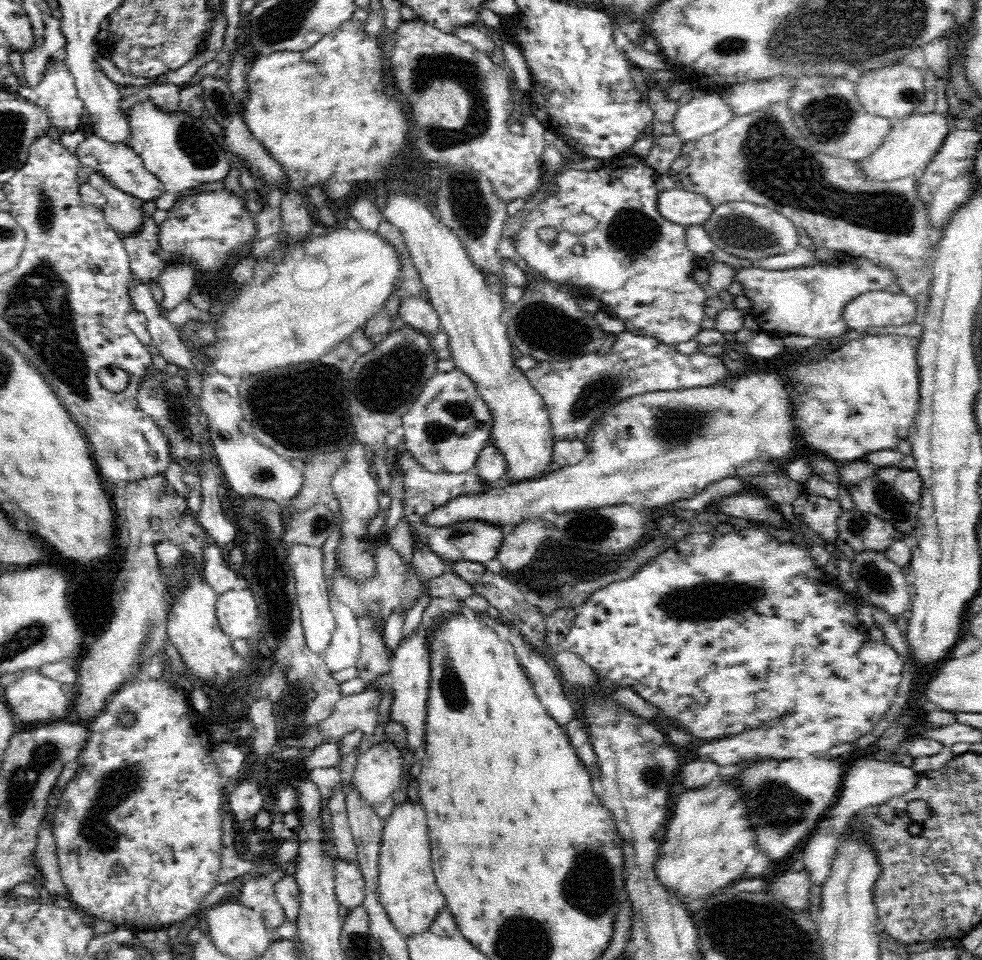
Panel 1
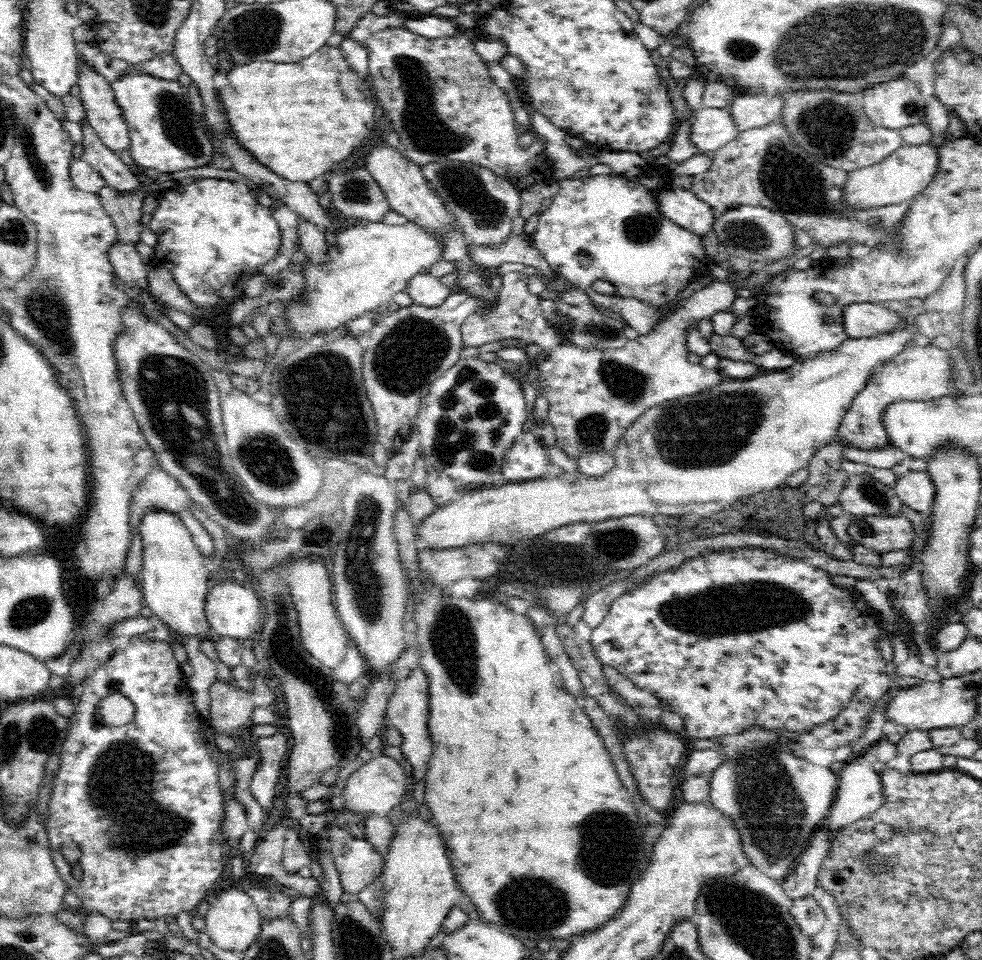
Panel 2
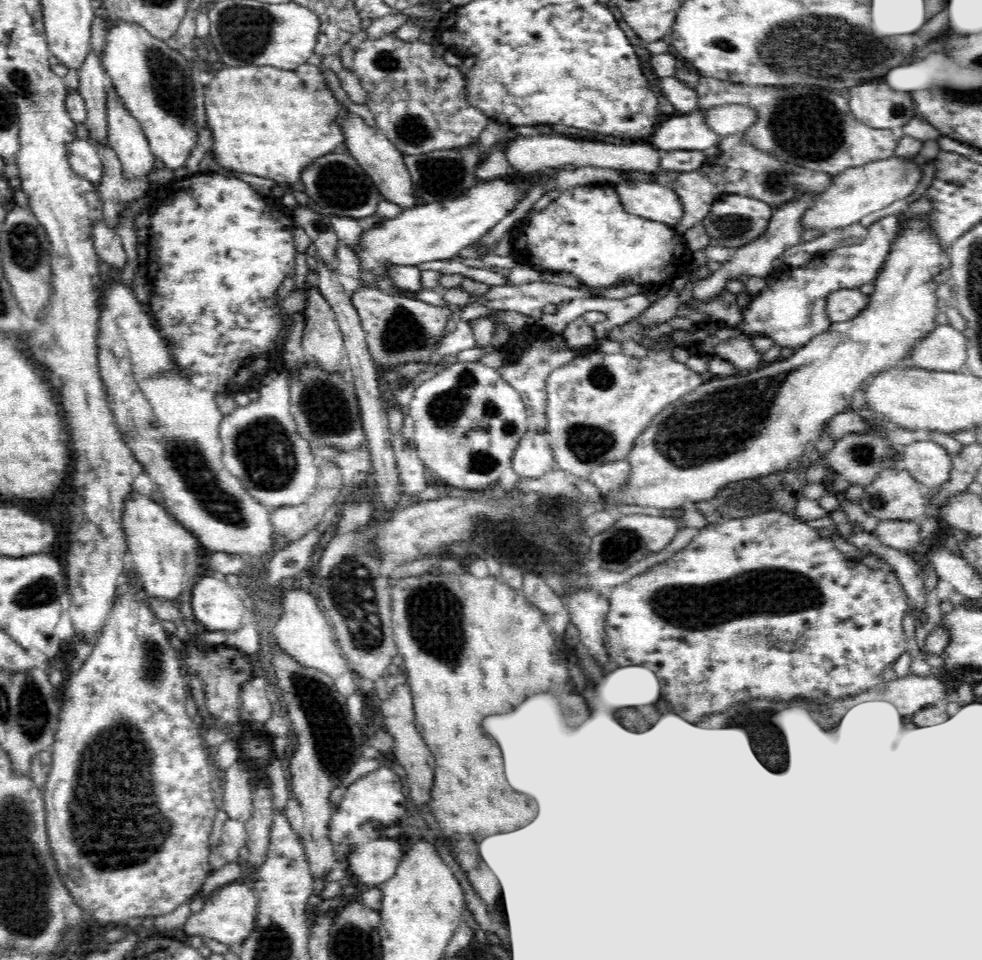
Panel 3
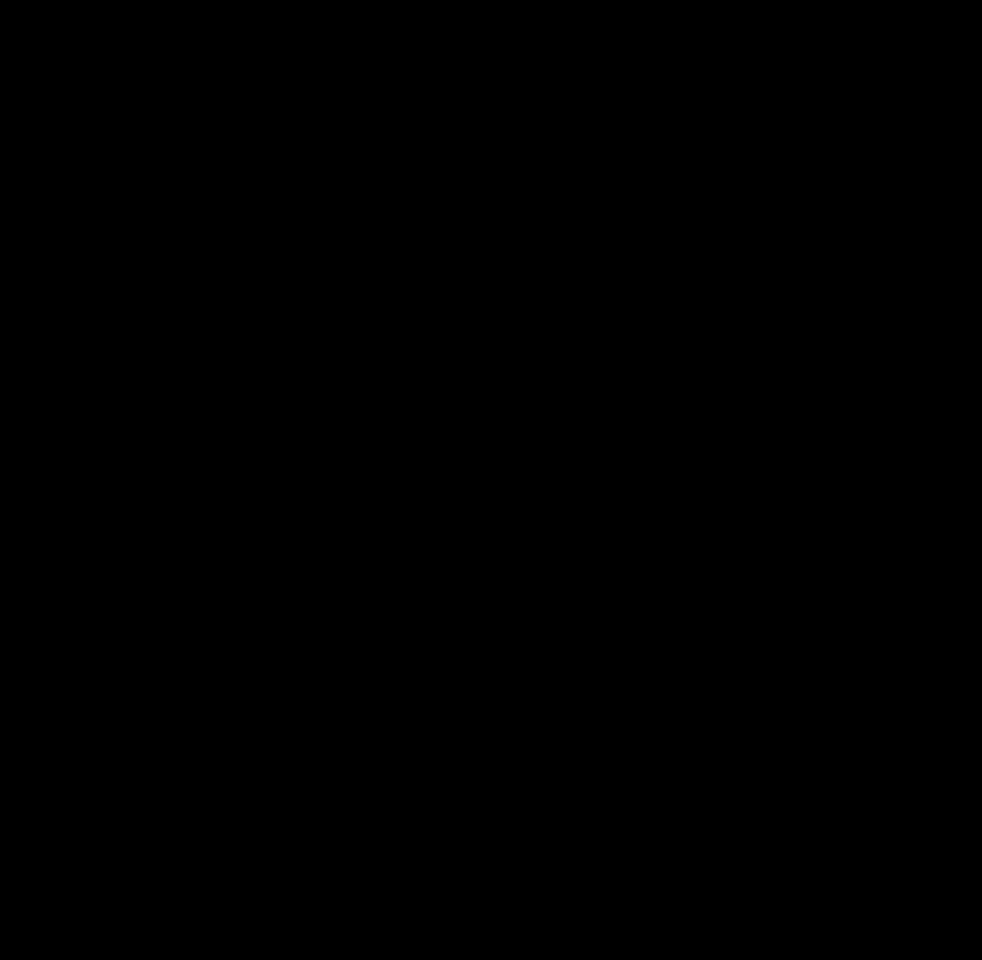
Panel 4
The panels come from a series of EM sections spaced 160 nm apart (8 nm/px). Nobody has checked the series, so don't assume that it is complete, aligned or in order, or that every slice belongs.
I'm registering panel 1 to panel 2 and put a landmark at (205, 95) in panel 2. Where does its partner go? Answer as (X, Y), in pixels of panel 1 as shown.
(213, 100)

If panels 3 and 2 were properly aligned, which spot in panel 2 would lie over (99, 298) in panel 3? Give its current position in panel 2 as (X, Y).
(103, 288)

